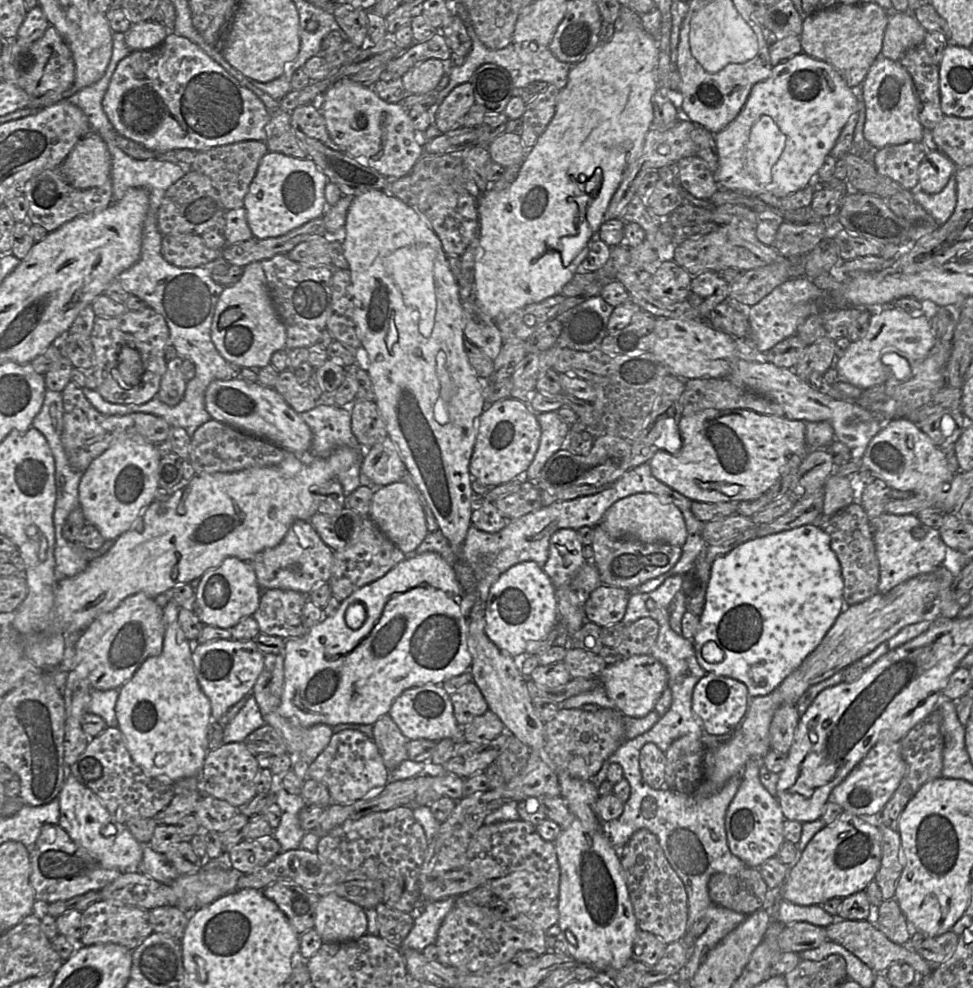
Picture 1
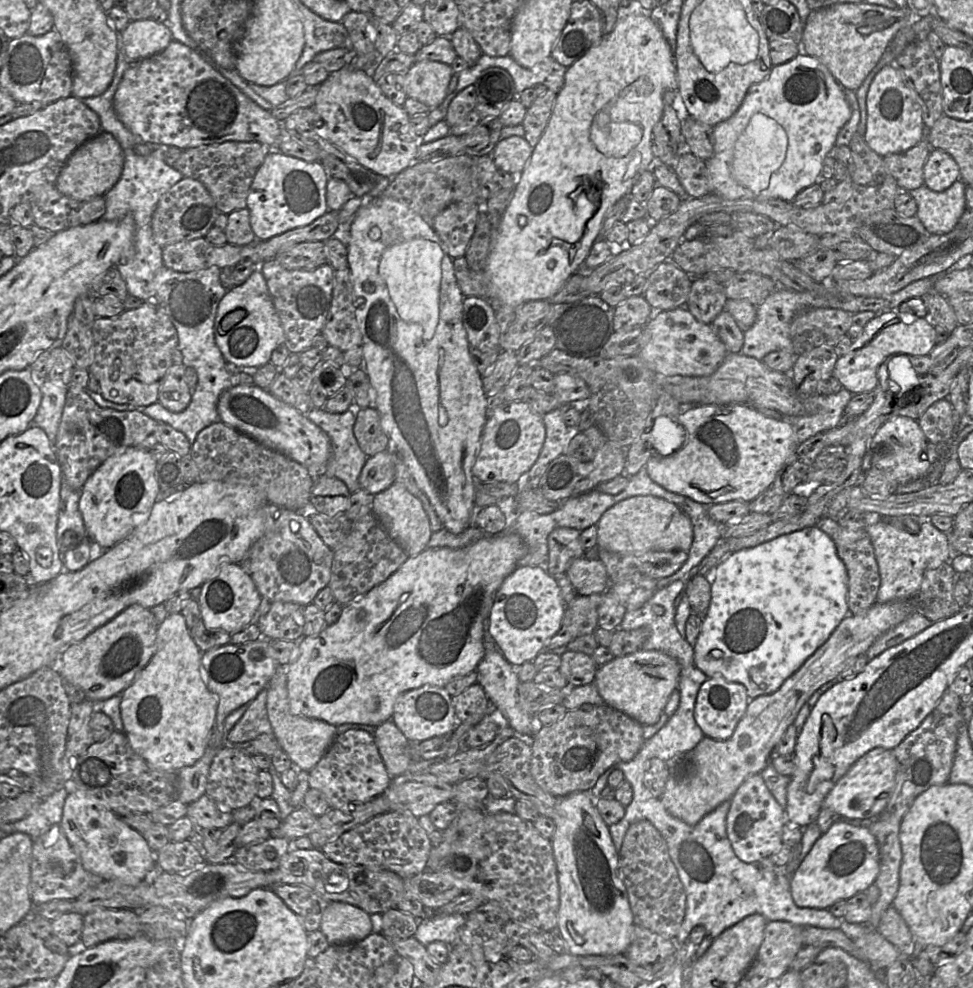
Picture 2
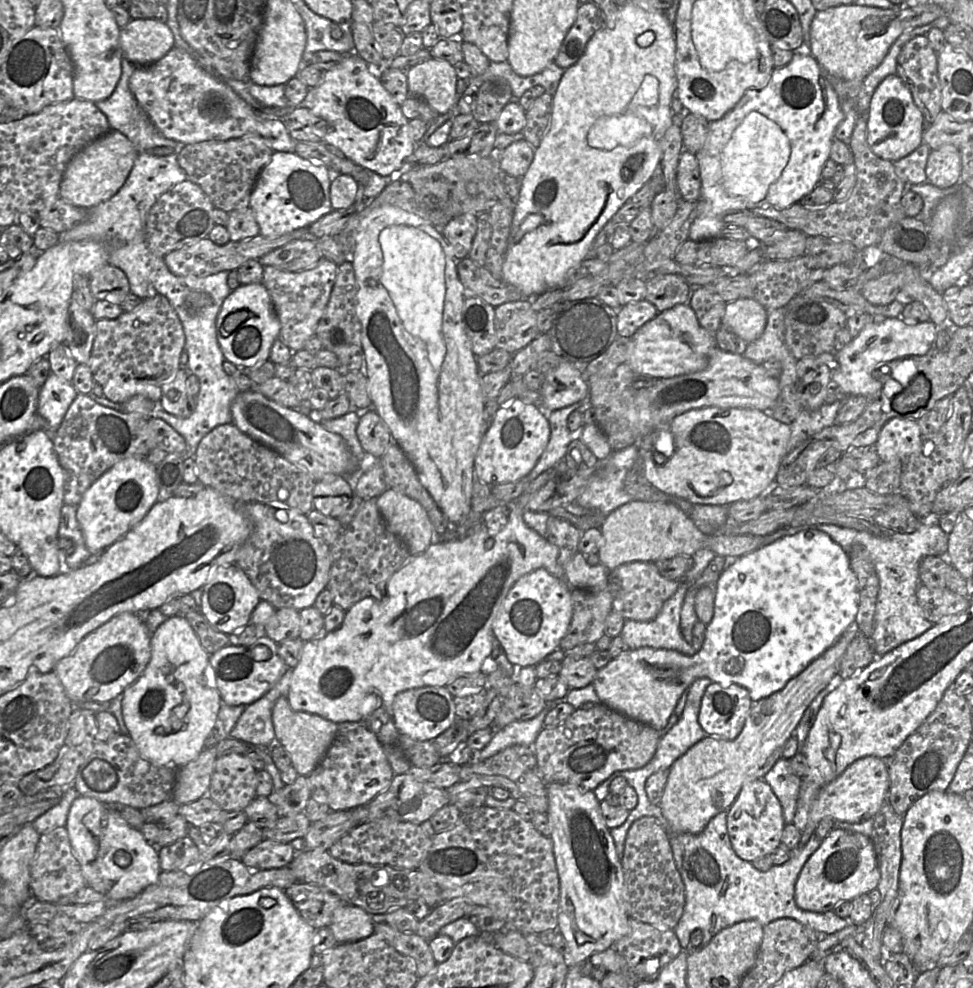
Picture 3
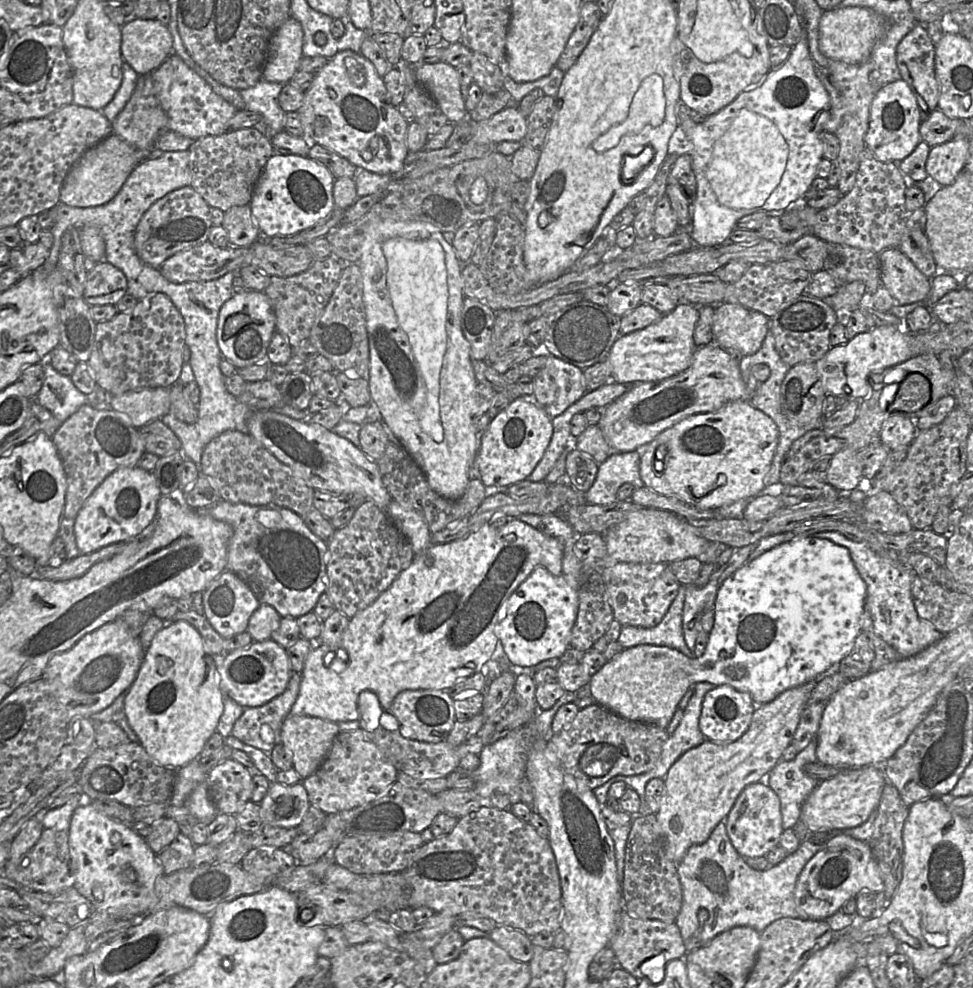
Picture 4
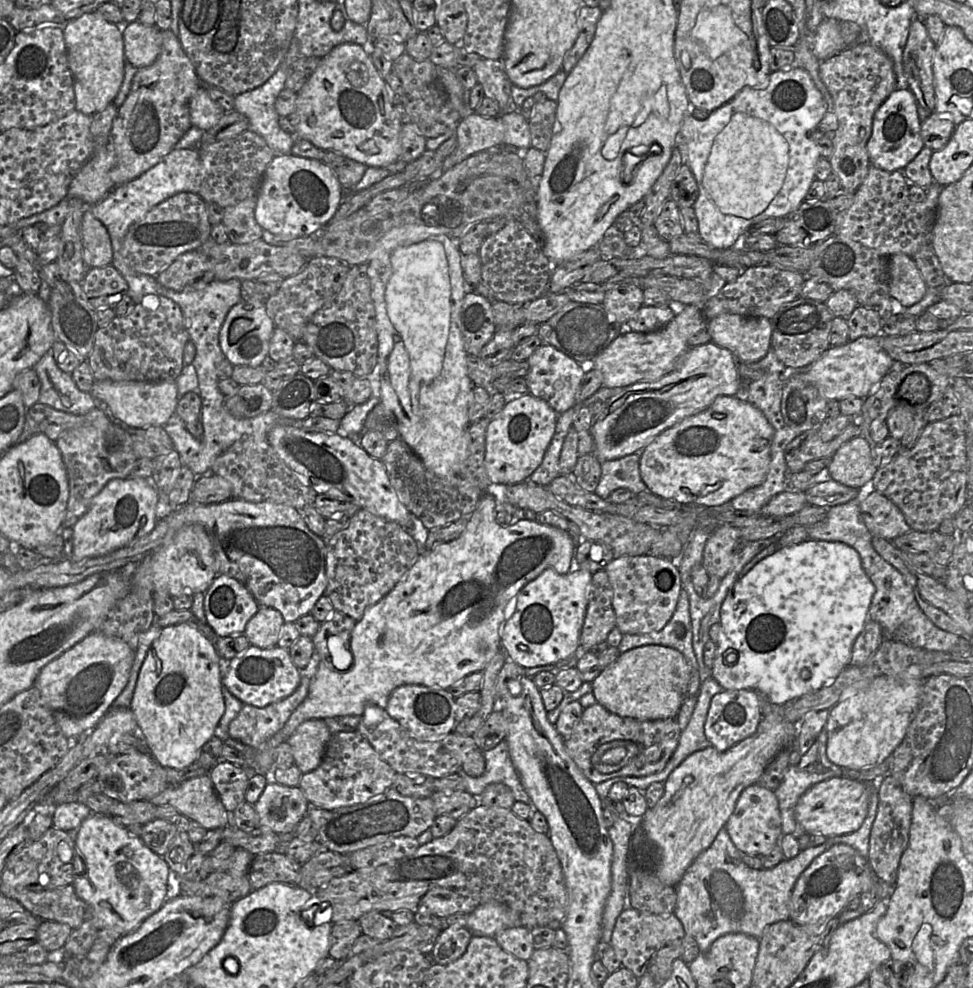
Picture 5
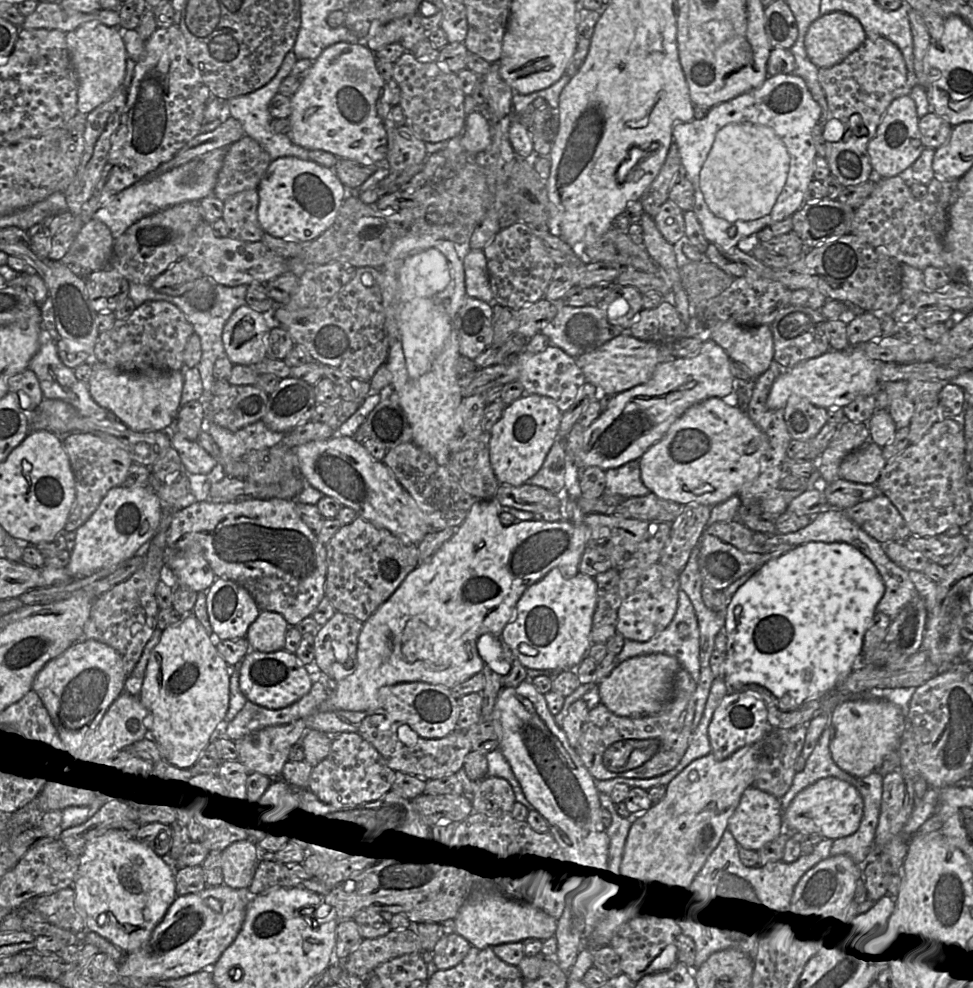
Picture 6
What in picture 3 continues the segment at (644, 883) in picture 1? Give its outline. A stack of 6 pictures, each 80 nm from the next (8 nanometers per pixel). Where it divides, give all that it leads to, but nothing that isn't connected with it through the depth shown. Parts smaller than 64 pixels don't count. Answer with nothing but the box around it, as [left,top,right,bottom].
[621,816,685,930]

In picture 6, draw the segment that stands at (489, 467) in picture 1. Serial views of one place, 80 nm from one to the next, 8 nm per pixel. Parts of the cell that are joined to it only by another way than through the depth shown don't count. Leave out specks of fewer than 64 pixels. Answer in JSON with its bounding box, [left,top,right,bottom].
[490,394,562,486]

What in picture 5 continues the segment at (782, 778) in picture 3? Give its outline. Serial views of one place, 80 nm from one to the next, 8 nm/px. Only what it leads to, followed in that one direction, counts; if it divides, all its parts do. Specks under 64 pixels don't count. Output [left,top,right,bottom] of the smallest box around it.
[773,727,852,834]

